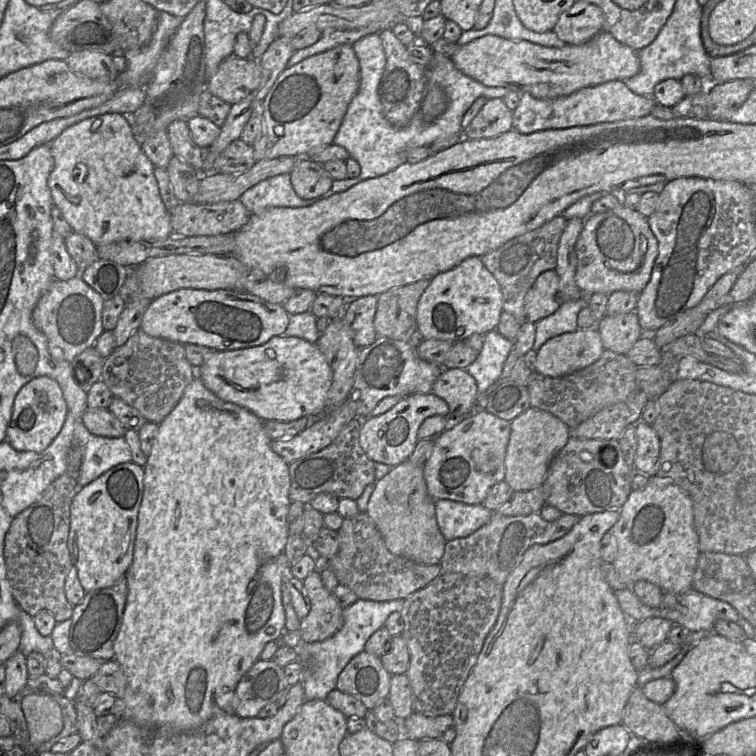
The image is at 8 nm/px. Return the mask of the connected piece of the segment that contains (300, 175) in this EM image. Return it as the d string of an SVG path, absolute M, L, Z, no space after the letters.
M304 157L292 170L291 182L296 194L300 198L320 199L329 194L334 179L324 164Z

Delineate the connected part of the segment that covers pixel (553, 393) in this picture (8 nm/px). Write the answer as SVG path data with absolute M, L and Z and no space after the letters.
M603 350L601 356L588 367L571 374L551 377L534 372L527 385L530 404L561 419L569 428L574 428L605 407L624 401L637 390L636 366L624 354Z

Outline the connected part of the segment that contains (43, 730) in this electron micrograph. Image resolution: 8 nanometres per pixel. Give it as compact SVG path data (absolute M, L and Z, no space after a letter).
M29 694L23 698L21 707L27 723L30 745L39 746L61 731L61 708L50 696Z

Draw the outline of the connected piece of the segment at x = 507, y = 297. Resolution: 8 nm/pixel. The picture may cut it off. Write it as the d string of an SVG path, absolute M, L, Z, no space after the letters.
M558 215L541 227L513 238L481 260L497 279L503 293L503 310L512 314L520 323L526 322L525 296L539 275L557 267L558 247L567 225L567 219Z

